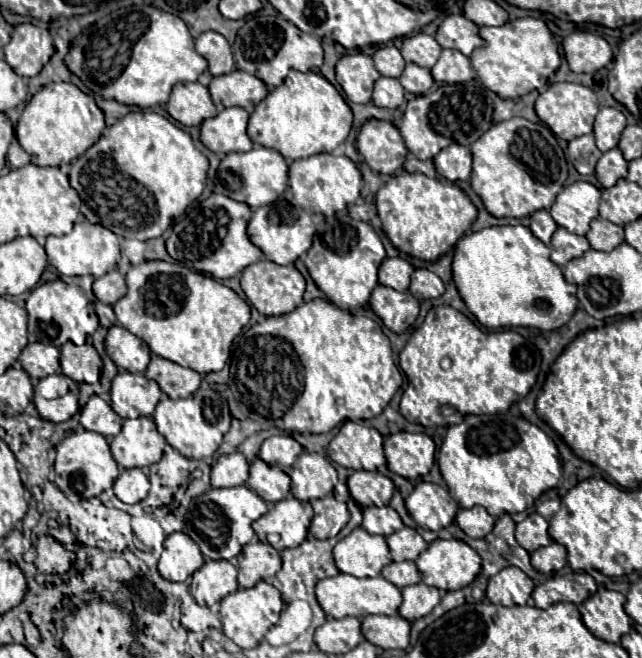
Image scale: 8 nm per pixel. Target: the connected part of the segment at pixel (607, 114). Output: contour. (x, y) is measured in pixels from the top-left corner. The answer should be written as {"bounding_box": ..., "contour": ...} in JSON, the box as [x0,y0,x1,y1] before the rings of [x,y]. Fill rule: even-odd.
{"bounding_box":[594,107,626,151],"contour":[[[602,107],[594,121],[594,137],[600,151],[610,151],[618,145],[620,133],[626,127],[626,117],[614,107]]]}

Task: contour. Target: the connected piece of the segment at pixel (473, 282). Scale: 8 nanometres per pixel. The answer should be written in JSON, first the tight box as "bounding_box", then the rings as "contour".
{"bounding_box":[452,225,578,331],"contour":[[[524,225],[486,227],[464,235],[454,249],[452,277],[470,313],[488,329],[534,327],[540,331],[552,331],[566,325],[578,307],[576,285],[568,283],[562,275],[562,269],[550,261],[550,247],[540,243],[540,239],[536,239]]]}

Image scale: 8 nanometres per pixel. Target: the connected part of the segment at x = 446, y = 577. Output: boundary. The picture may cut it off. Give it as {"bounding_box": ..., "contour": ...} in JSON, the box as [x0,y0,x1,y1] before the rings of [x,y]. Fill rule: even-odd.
{"bounding_box":[416,539,480,591],"contour":[[[436,539],[416,559],[422,581],[444,591],[470,585],[480,573],[480,563],[480,555],[458,539]]]}

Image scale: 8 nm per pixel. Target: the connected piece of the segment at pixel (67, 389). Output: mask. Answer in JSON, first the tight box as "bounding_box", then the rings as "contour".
{"bounding_box":[34,375,78,423],"contour":[[[48,375],[40,379],[34,387],[34,405],[42,419],[52,423],[68,421],[74,413],[78,413],[78,384],[66,375]]]}

